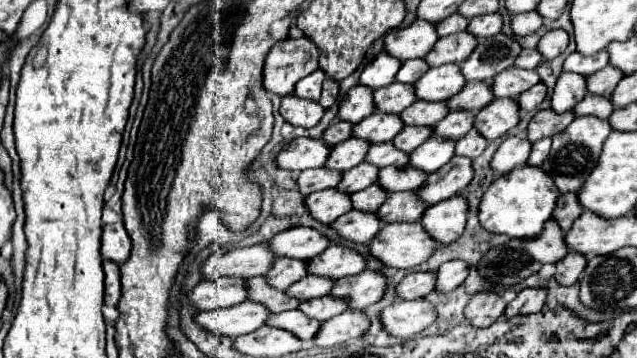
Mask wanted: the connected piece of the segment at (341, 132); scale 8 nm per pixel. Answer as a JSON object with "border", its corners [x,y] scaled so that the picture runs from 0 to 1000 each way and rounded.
{"border":[[[527,338],[527,344],[521,344],[521,349],[505,372],[502,388],[515,394],[515,405],[524,411],[527,399],[537,399],[537,394],[549,388],[549,366],[553,366],[553,349],[549,349],[549,344],[543,344],[543,338]]]}

